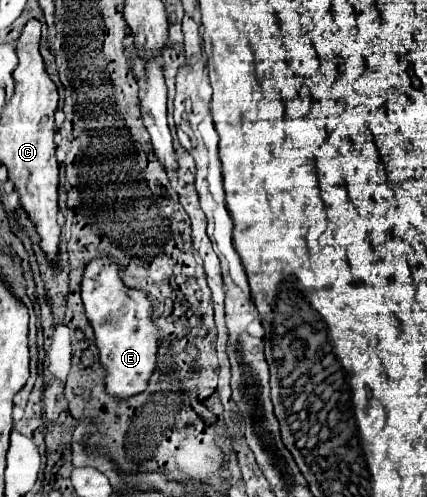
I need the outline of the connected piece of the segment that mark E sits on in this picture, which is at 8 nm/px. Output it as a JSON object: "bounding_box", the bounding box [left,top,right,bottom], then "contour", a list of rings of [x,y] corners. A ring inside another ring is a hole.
{"bounding_box":[82,257,158,399],"contour":[[[98,257],[84,269],[82,301],[96,333],[100,361],[106,367],[106,391],[120,399],[144,391],[152,371],[156,369],[158,347],[158,331],[150,321],[152,305],[148,303],[148,297],[122,283],[118,267],[110,257]]]}

